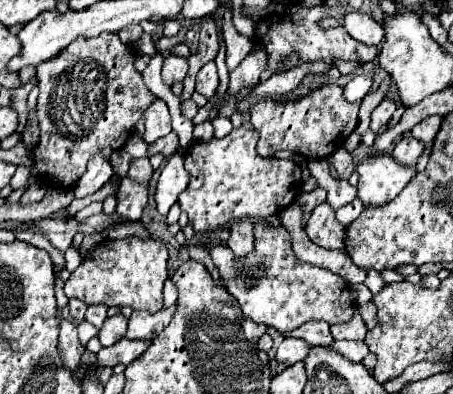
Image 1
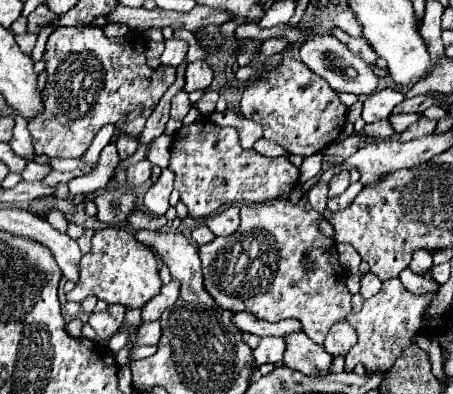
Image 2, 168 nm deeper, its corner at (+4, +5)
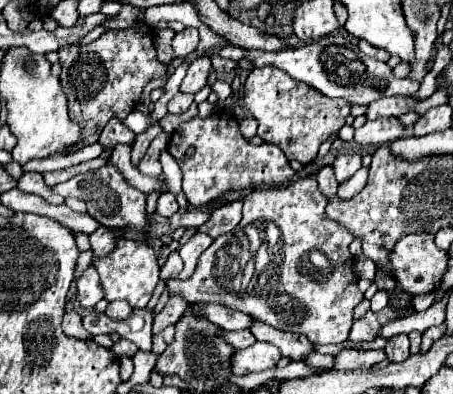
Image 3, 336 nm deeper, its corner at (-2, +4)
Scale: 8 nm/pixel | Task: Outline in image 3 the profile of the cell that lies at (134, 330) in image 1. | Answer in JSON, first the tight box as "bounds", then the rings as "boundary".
{"bounds":[168,175,364,345],"boundary":[[[314,175],[292,181],[286,187],[254,189],[242,203],[246,209],[238,229],[264,219],[276,223],[280,231],[264,269],[256,271],[250,281],[244,281],[244,263],[236,255],[238,237],[234,229],[212,241],[200,255],[190,279],[168,281],[170,295],[182,295],[188,303],[222,303],[234,311],[254,315],[280,331],[306,335],[318,345],[344,343],[352,327],[354,307],[364,299],[356,285],[354,257],[348,251],[354,235],[326,217],[324,207],[328,199],[320,193]]]}

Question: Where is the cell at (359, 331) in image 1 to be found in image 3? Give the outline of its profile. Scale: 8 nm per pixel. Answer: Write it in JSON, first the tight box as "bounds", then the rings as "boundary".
{"bounds":[334,349,386,369],"boundary":[[[342,349],[334,359],[334,369],[370,369],[372,365],[386,359],[386,353],[380,351],[356,351],[356,349]]]}

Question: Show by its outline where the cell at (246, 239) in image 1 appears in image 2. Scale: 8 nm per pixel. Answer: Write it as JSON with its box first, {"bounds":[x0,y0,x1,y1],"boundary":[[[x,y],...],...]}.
{"bounds":[206,206,240,236],"boundary":[[[236,206],[226,208],[226,210],[222,210],[220,214],[216,214],[214,218],[210,218],[206,224],[208,224],[208,228],[210,228],[216,236],[230,236],[230,234],[234,234],[234,232],[240,228],[238,208],[236,208]]]}

